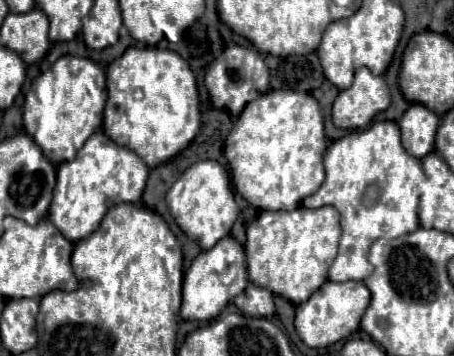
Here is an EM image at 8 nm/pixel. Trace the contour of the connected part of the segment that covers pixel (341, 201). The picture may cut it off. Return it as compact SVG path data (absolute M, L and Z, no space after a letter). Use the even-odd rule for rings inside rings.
M384 120L332 142L324 158L324 168L324 184L318 188L318 192L304 200L304 206L334 206L342 218L340 250L328 270L328 280L364 280L370 276L368 252L378 238L398 238L420 226L418 202L428 182L422 159L414 158L402 150L398 124Z

